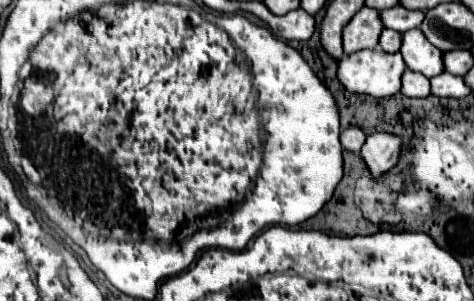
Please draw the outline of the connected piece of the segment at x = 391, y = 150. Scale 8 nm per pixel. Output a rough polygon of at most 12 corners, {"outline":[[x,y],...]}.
{"outline":[[370,133],[360,155],[374,177],[390,171],[402,153],[402,139]]}

